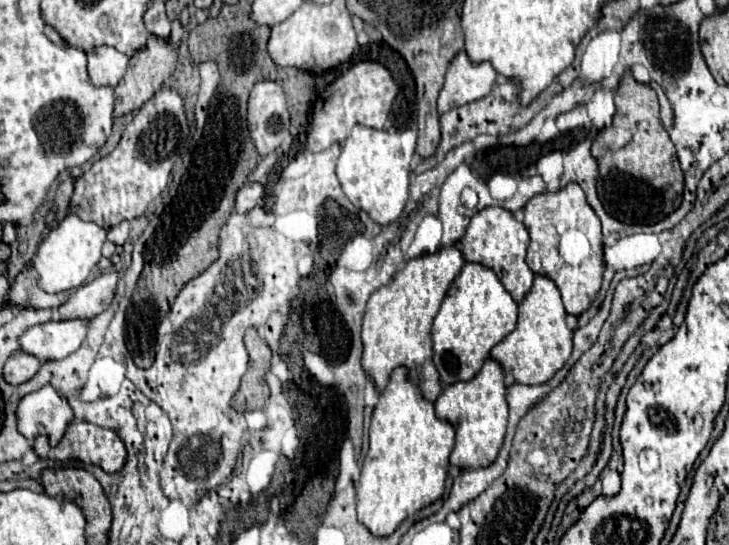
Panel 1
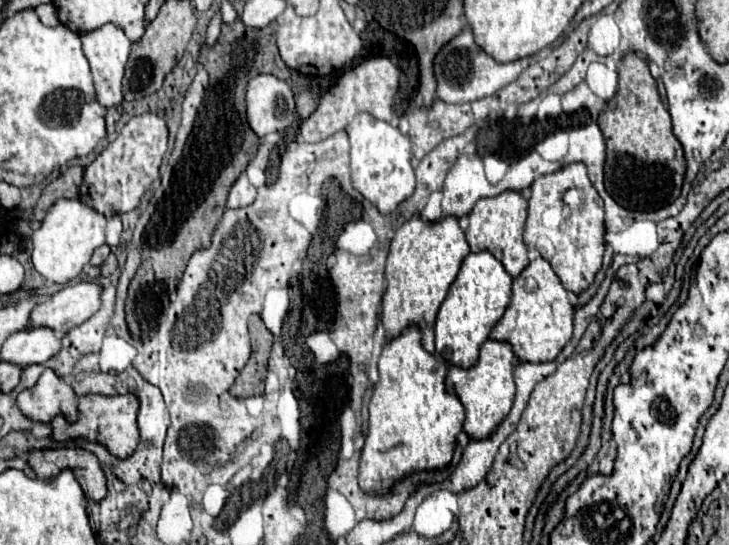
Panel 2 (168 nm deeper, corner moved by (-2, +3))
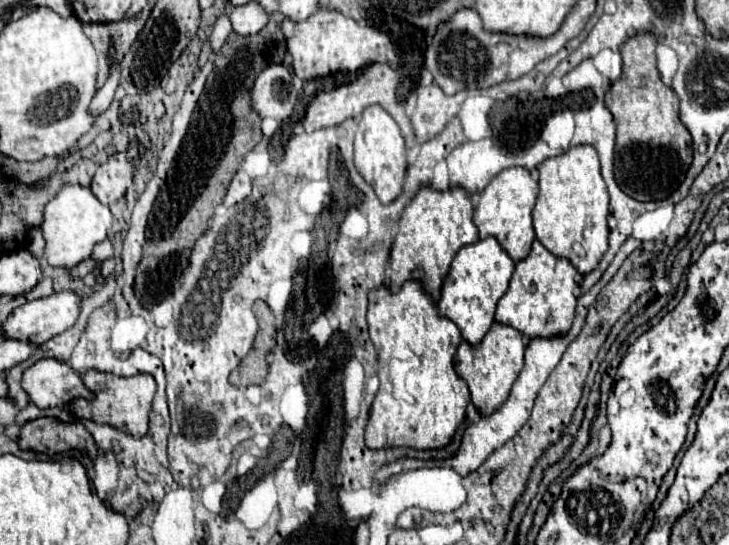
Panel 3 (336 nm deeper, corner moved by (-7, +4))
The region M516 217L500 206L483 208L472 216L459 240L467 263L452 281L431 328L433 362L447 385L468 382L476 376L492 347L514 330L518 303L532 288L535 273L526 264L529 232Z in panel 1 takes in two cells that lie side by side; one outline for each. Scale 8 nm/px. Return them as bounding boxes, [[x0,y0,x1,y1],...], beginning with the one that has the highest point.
[[459,206,535,303],[431,262,518,384]]

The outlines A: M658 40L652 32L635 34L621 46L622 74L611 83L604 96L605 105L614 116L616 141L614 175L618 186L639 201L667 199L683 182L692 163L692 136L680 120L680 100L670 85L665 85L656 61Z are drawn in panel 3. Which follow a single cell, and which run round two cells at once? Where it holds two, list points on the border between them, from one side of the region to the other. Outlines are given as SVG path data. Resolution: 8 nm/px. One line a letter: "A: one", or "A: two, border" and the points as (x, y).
A: one

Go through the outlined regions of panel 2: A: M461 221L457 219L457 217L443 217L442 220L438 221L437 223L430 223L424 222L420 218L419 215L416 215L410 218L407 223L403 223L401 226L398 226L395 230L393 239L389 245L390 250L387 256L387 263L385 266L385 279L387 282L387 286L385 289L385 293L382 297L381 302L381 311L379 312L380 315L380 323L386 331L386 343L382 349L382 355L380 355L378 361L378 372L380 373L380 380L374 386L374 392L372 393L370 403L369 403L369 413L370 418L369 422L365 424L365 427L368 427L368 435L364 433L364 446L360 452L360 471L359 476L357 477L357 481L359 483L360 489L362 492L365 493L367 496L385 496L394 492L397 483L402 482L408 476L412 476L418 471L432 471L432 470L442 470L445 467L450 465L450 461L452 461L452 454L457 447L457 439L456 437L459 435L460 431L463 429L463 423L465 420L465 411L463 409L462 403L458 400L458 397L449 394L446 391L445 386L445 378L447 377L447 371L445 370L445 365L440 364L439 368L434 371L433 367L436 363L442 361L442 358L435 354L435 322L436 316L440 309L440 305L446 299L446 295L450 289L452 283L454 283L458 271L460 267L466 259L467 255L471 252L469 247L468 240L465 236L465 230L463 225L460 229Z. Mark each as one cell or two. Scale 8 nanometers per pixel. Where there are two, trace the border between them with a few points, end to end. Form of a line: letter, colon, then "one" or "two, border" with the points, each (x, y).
A: two, border (386, 342), (409, 326), (415, 326), (420, 332), (421, 346), (427, 352), (434, 354)

